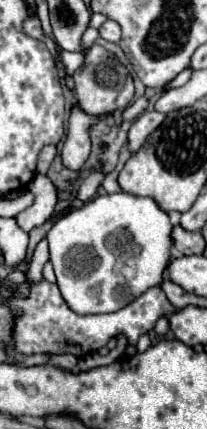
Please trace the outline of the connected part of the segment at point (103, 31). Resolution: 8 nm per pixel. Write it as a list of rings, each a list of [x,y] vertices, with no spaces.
[[[110,19],[98,31],[100,31],[100,37],[102,39],[112,41],[112,43],[118,43],[120,41],[120,35],[122,35],[120,33],[120,25],[116,25],[116,21],[110,21]]]

